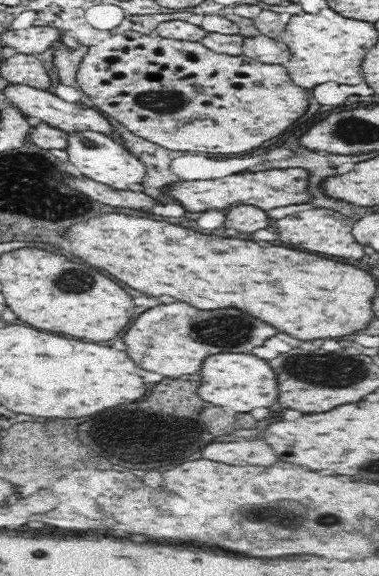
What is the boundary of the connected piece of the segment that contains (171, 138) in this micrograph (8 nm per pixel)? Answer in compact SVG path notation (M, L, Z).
M134 30L123 32L123 34L115 34L111 38L111 42L107 44L99 44L89 48L87 54L83 57L78 71L76 72L76 82L79 84L80 91L83 95L87 95L92 106L97 108L102 114L107 114L118 120L125 128L129 129L133 134L150 140L163 148L168 148L173 151L180 151L183 153L196 153L196 152L210 152L211 154L243 154L249 152L253 148L259 148L261 144L275 138L277 134L281 134L283 130L287 130L297 118L301 118L307 112L307 90L297 86L288 75L288 71L284 65L279 64L263 64L262 62L254 61L248 56L239 55L231 56L225 53L217 53L205 48L204 44L197 41L189 40L171 40L152 34L145 36L139 34Z

